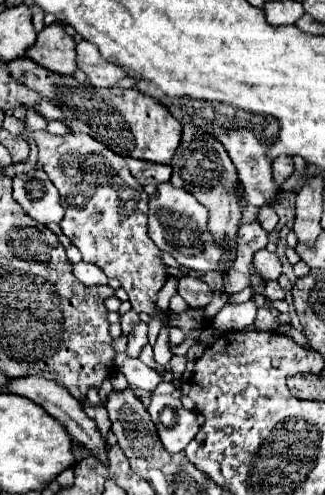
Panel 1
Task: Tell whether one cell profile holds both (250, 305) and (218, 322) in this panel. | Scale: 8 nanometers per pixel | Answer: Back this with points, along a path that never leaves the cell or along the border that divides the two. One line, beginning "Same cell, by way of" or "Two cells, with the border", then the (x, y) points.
Same cell, by way of (234, 309)

